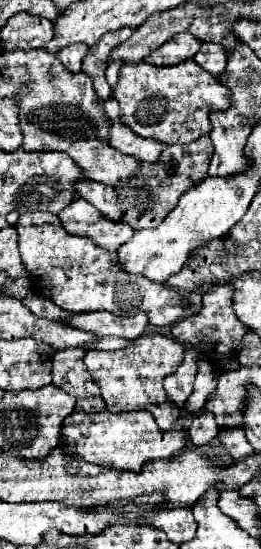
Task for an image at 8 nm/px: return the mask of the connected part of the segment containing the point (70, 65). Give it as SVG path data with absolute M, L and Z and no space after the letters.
M70 44L70 46L64 46L56 52L56 56L64 62L64 66L70 70L70 72L80 72L82 70L82 58L86 56L88 52L88 46L86 44Z

